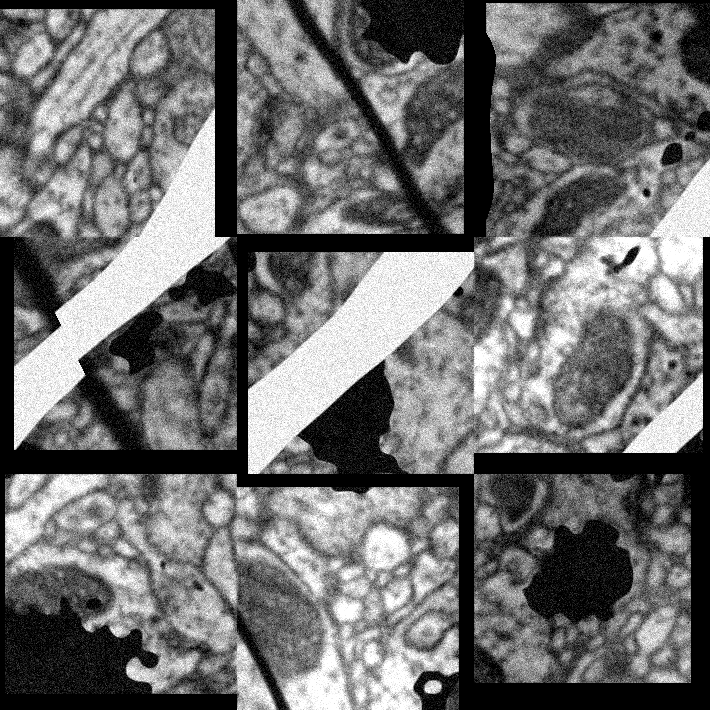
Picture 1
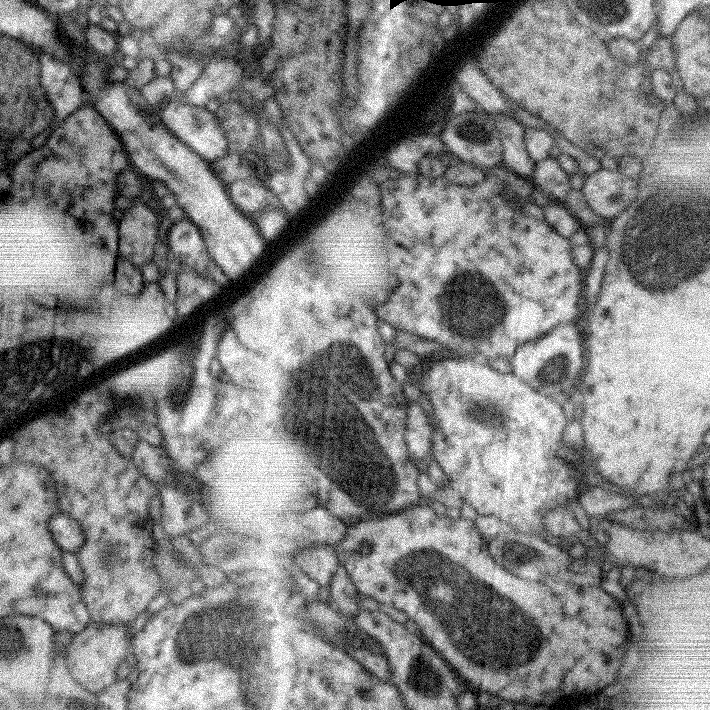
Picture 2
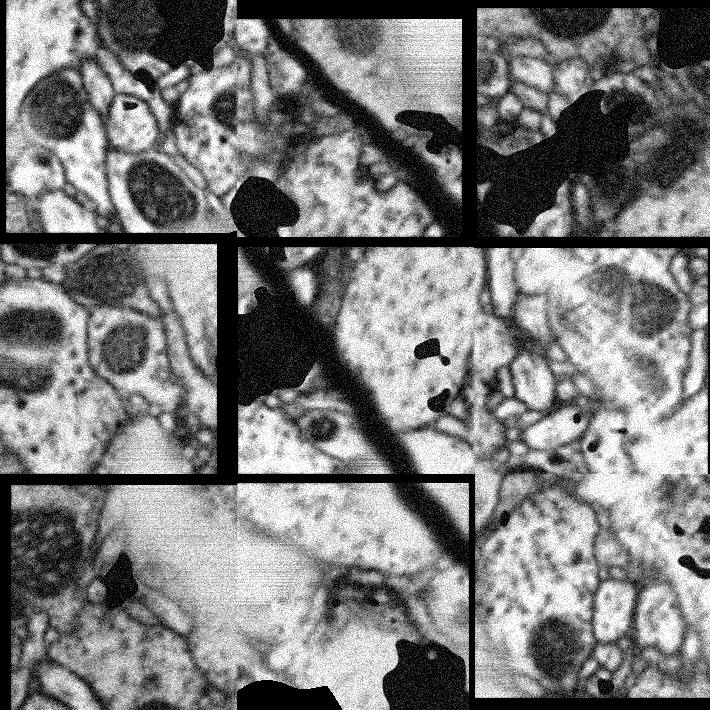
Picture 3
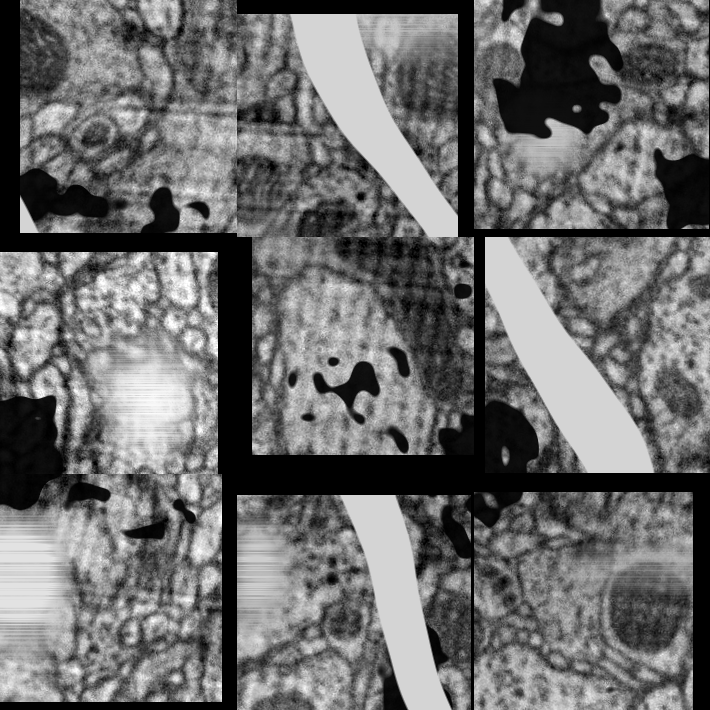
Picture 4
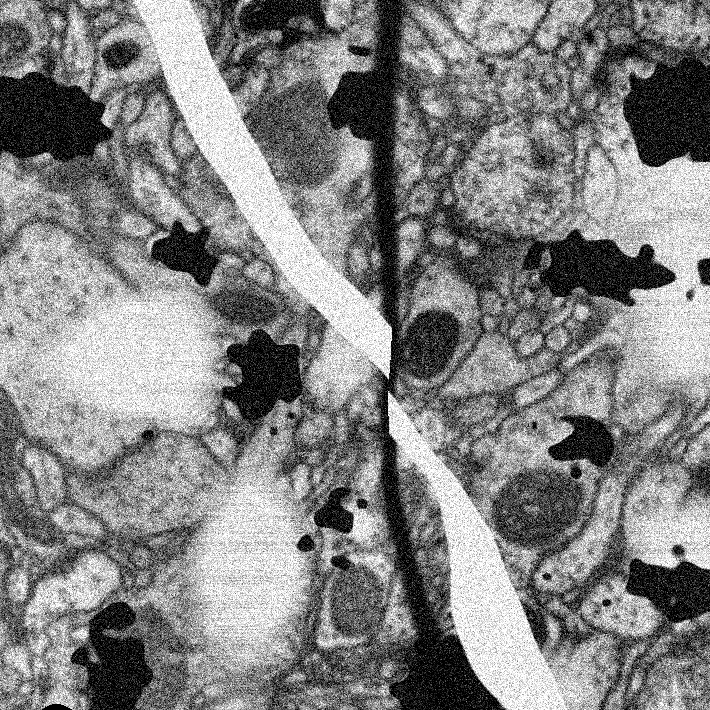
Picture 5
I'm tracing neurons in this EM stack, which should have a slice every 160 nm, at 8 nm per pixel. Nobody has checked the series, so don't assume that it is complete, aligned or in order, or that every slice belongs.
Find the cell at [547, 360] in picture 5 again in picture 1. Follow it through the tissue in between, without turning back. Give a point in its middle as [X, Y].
[424, 387]

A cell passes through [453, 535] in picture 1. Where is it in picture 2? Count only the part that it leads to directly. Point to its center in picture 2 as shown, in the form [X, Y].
[517, 161]

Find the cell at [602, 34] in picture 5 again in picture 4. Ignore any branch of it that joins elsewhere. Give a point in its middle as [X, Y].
[184, 583]

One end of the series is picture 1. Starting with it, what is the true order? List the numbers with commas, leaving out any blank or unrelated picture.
1, 2, 3, 4, 5

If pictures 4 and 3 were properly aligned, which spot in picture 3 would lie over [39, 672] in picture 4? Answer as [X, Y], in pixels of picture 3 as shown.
[297, 145]

